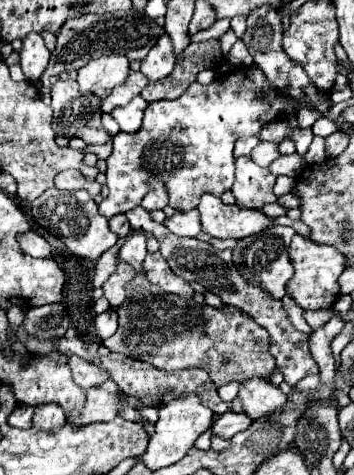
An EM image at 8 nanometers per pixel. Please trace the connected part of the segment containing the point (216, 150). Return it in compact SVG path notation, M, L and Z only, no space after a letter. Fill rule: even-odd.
M255 65L239 67L239 71L225 73L223 77L217 77L209 85L193 83L181 97L177 97L173 101L149 103L139 131L135 131L135 133L119 131L113 137L113 153L107 159L107 189L109 189L109 193L99 203L101 215L109 219L117 213L125 213L125 211L137 207L143 201L143 197L147 195L151 179L159 179L165 185L167 193L169 193L169 205L179 211L195 209L199 205L199 197L203 193L213 193L213 195L221 197L233 185L233 175L235 175L233 145L235 145L235 141L239 137L257 135L265 123L283 115L283 107L285 107L285 103L283 103L283 97L279 95L279 89L273 87Z

